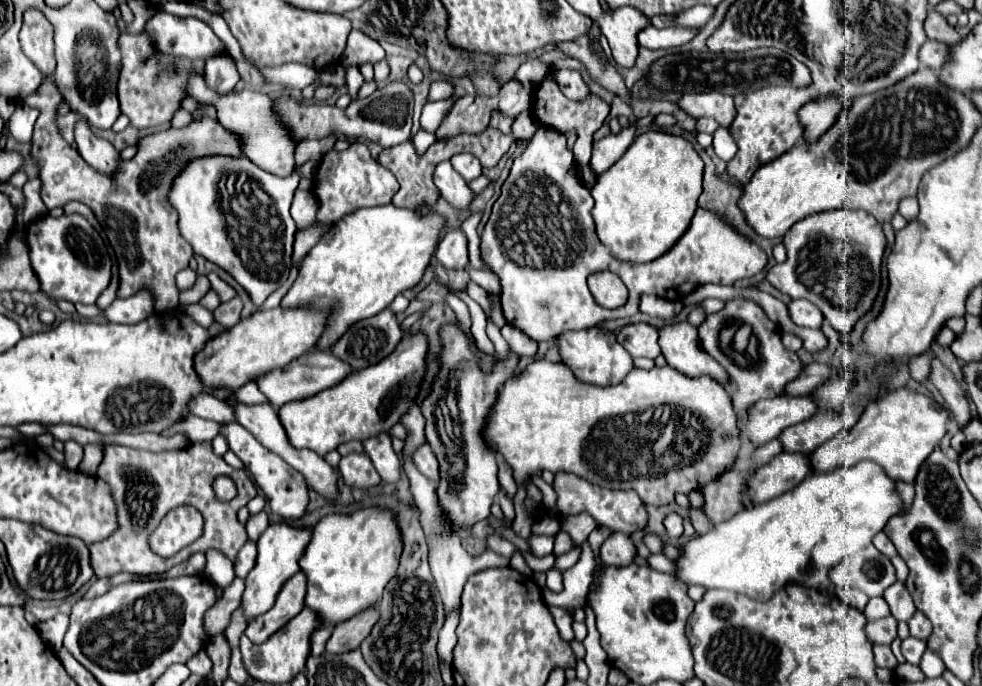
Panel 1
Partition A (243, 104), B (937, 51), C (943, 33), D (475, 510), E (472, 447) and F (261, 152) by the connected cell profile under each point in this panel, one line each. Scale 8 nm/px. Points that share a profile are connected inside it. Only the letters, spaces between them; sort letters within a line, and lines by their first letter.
A F
B
C
D E

